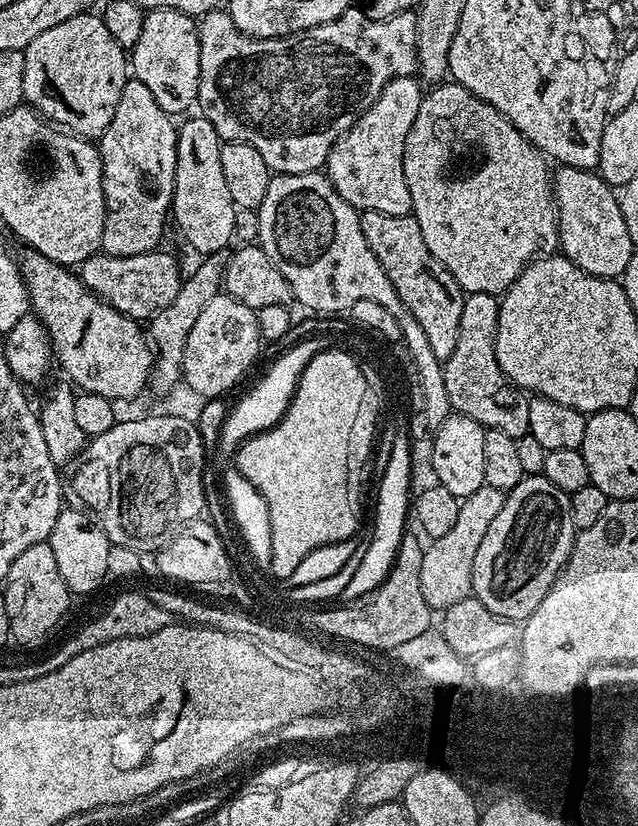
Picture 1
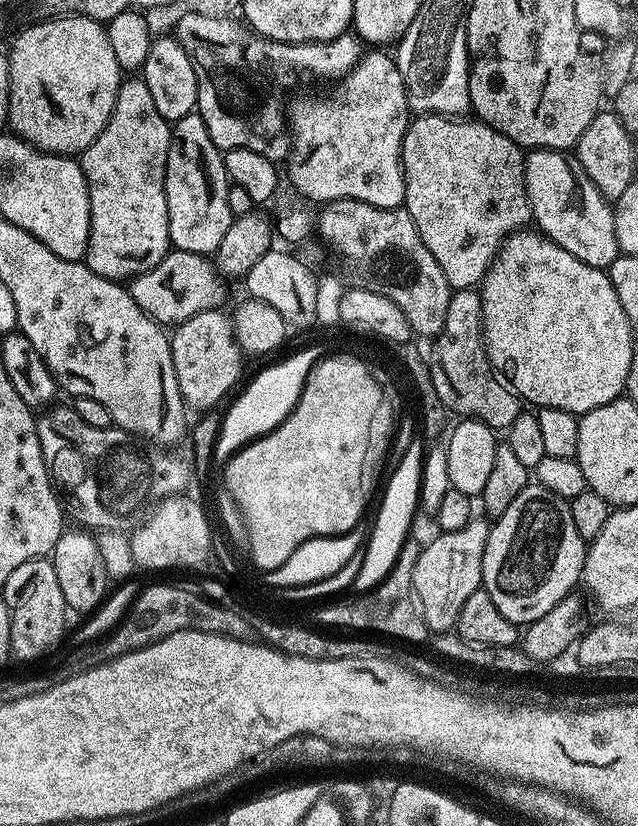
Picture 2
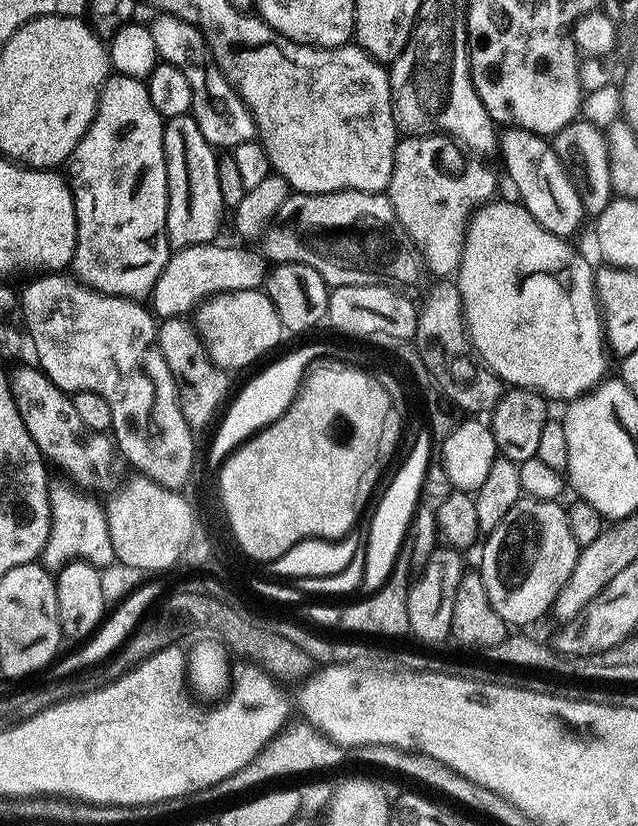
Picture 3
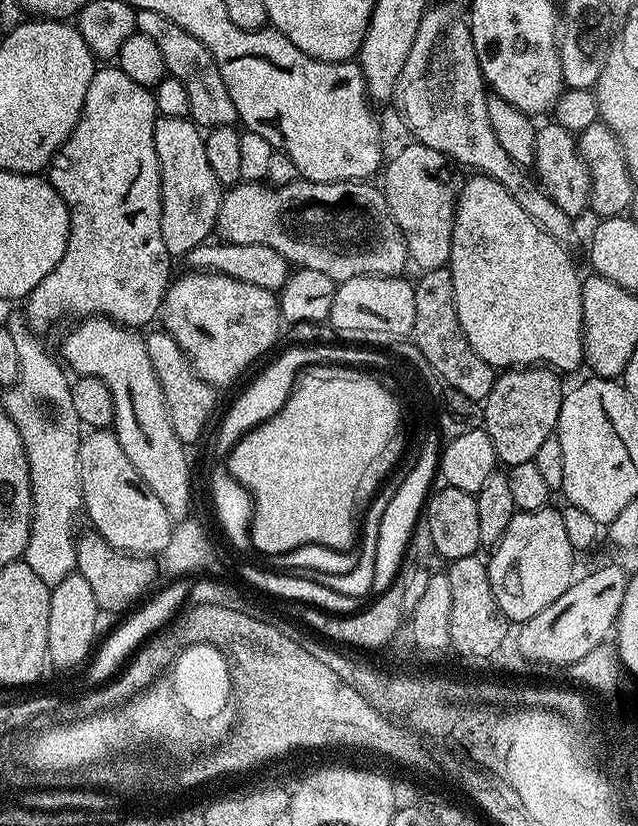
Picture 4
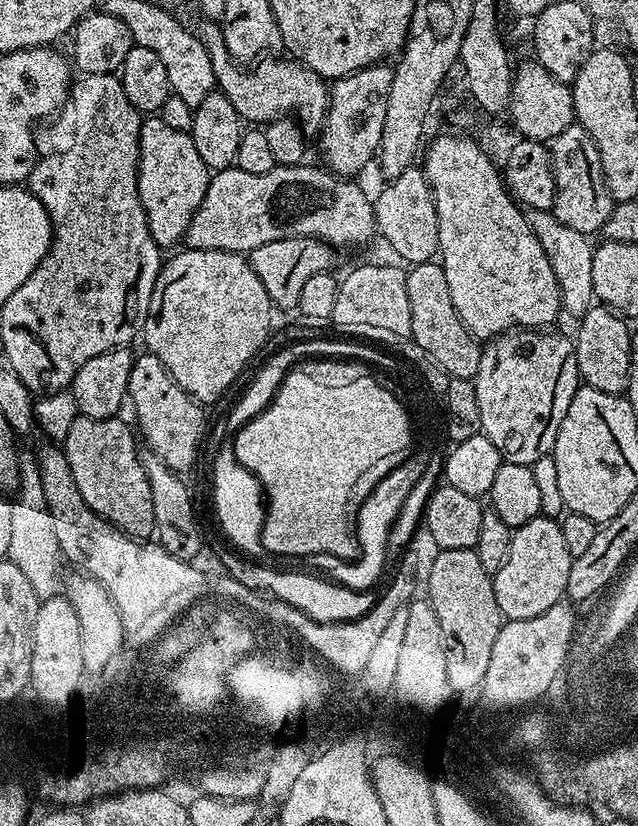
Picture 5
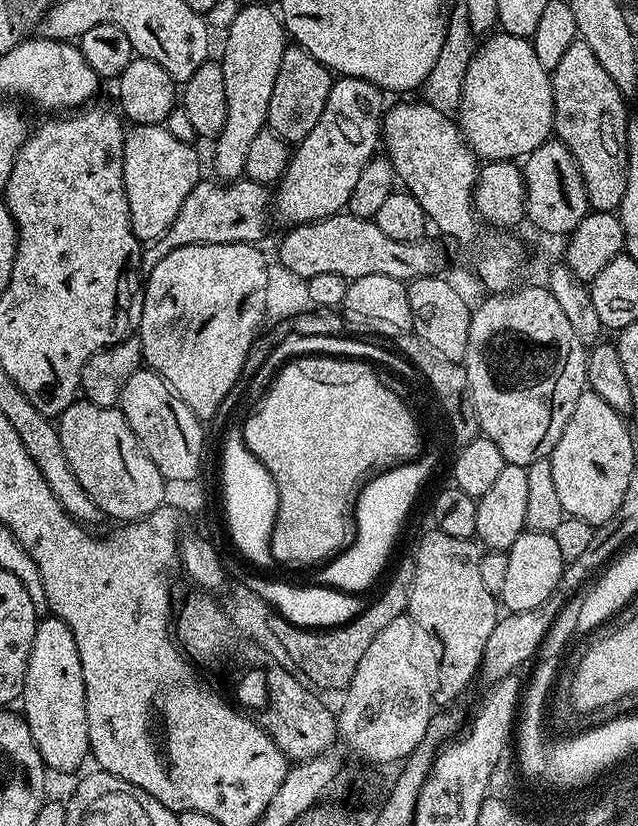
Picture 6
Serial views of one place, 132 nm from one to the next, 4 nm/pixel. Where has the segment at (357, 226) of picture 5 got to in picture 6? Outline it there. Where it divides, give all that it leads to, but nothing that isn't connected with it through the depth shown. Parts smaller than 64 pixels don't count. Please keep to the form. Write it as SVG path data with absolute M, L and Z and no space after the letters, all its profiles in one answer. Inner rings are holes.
M202 178L186 194L178 218L170 222L166 234L155 241L157 257L170 254L182 246L195 244L251 244L260 242L270 220L270 192L265 185L247 178L231 182L217 182L215 179ZM213 180L213 181L212 181ZM216 183L216 184L215 184ZM268 208L268 212L267 212Z

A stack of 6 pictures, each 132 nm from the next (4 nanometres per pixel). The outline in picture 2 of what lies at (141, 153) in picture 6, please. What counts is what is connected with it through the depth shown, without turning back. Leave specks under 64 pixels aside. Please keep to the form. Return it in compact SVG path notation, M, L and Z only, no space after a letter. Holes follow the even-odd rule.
M199 112L186 114L186 118L175 121L171 125L172 141L168 147L166 158L166 174L164 189L166 190L166 210L168 211L168 238L171 247L177 252L215 253L216 247L226 238L226 230L230 230L233 217L230 214L228 189L230 181L224 165L221 149L210 142L210 130L206 130L206 122L202 122Z

